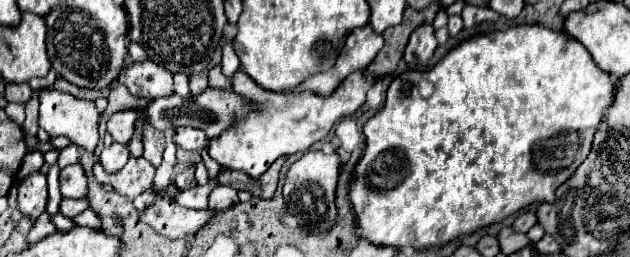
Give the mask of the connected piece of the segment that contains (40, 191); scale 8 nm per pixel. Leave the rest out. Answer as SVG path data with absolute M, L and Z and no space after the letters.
M36 171L36 173L30 173L28 177L24 177L18 185L18 201L20 201L20 211L32 219L36 219L40 213L44 213L46 201L48 201L46 175Z

